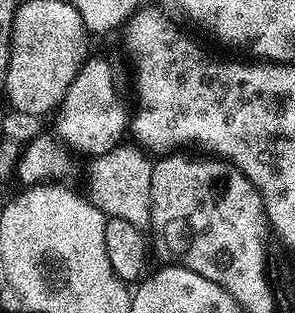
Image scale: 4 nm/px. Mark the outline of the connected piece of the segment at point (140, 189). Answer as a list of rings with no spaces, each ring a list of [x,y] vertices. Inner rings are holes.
[[[120,144],[109,152],[96,154],[87,166],[86,197],[107,218],[129,220],[129,224],[140,228],[146,227],[151,221],[151,189],[152,159],[143,153],[136,145]]]

